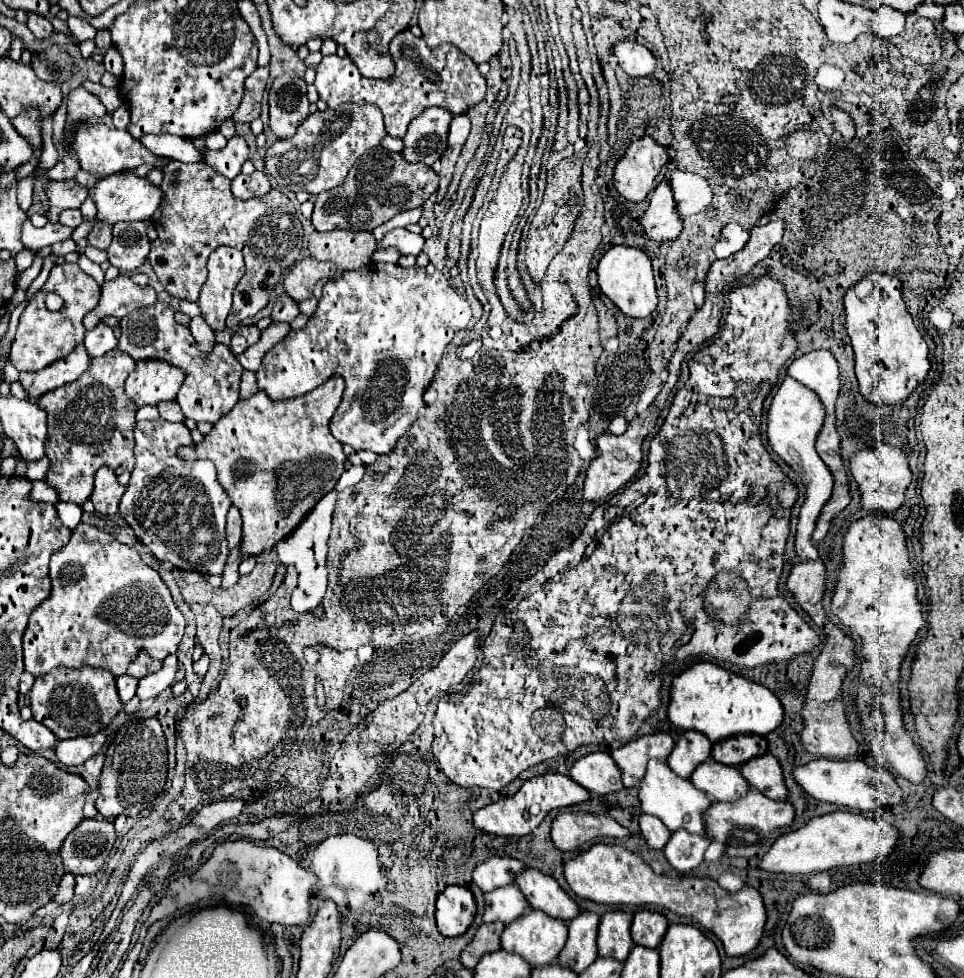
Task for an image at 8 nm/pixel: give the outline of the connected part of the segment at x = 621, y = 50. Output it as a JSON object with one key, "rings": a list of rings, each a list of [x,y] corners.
{"rings":[[[618,42],[614,46],[614,54],[628,76],[650,76],[656,70],[656,56],[642,44]]]}

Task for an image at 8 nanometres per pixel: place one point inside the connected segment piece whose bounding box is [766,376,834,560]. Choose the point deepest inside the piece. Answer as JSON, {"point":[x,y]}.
{"point":[796,415]}

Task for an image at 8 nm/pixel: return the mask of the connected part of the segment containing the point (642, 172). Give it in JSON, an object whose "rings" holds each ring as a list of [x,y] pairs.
{"rings":[[[644,136],[636,142],[632,142],[626,148],[626,154],[622,156],[622,160],[618,160],[616,168],[614,168],[614,186],[616,190],[630,202],[642,202],[648,192],[654,188],[654,178],[658,176],[660,168],[668,162],[668,150],[664,146],[660,146],[658,142],[654,142],[654,138]]]}

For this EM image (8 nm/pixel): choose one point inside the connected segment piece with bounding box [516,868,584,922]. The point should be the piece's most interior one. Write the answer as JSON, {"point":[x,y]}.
{"point":[543,893]}

